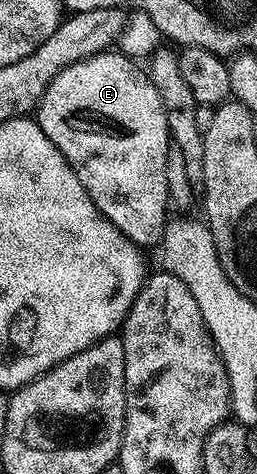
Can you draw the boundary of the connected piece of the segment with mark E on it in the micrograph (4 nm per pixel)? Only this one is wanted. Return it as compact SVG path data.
M122 51L98 53L89 59L70 65L65 71L59 73L57 79L44 91L43 98L39 100L37 106L37 120L41 131L45 131L45 135L49 135L49 139L53 139L57 151L61 151L61 155L65 155L69 167L73 167L73 171L77 175L77 179L81 179L81 187L85 187L89 199L93 199L93 203L99 209L99 214L105 219L109 219L109 223L113 223L113 227L117 227L117 231L124 233L132 245L146 247L146 245L158 246L162 242L163 230L166 229L169 220L165 167L167 166L167 156L173 146L169 127L165 123L165 107L161 103L161 95L157 95L157 87L151 82L148 70L144 66L142 69L139 65L142 64L136 63Z

